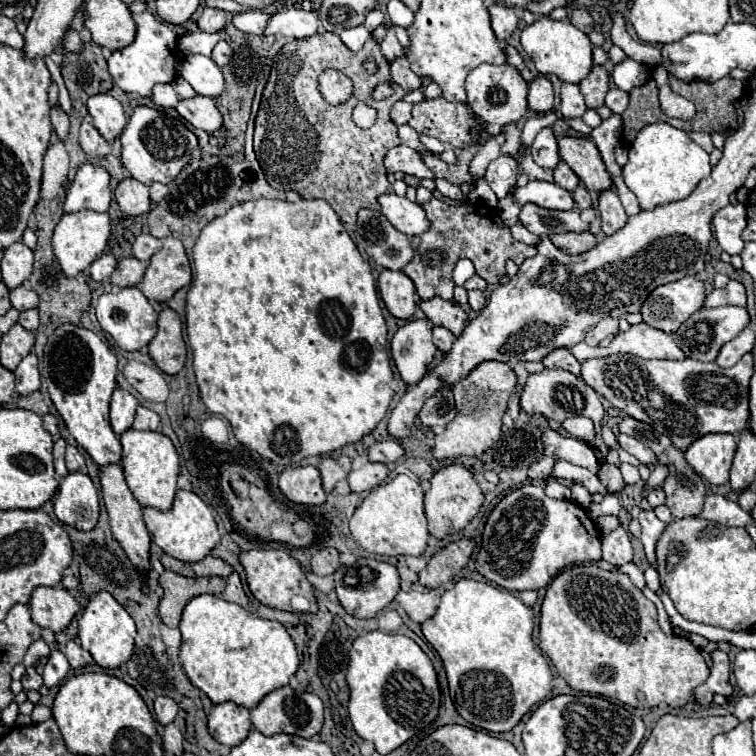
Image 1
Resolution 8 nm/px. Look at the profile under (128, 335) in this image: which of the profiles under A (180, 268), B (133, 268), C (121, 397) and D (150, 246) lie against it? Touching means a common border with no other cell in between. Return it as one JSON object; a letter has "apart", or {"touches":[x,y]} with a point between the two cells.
{"A":{"touches":[145,295]},"B":{"touches":[129,285]},"C":"apart","D":"apart"}

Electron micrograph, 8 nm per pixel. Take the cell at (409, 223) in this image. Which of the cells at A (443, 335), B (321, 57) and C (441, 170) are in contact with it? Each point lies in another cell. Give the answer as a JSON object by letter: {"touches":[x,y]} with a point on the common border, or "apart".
{"A":"apart","B":{"touches":[379,196]},"C":"apart"}

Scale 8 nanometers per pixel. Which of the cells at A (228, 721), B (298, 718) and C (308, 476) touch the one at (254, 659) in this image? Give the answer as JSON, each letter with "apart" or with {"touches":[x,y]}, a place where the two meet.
{"A":{"touches":[235,703]},"B":{"touches":[268,693]},"C":"apart"}

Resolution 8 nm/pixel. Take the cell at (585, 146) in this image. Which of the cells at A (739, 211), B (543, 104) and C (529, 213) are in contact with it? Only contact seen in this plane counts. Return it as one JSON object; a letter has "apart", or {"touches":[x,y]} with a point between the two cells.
{"A":"apart","B":"apart","C":"apart"}

